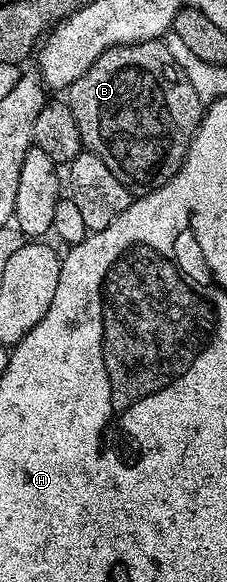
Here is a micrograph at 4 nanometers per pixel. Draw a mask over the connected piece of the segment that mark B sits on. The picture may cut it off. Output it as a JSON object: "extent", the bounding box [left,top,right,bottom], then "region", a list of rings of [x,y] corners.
{"extent":[65,39,205,195],"region":[[[159,39],[107,49],[81,79],[66,90],[65,100],[77,121],[82,148],[96,153],[132,195],[151,193],[173,179],[187,158],[187,149],[205,112],[205,103],[197,91],[193,91],[193,83],[189,83],[177,59],[169,55],[167,44]]]}

